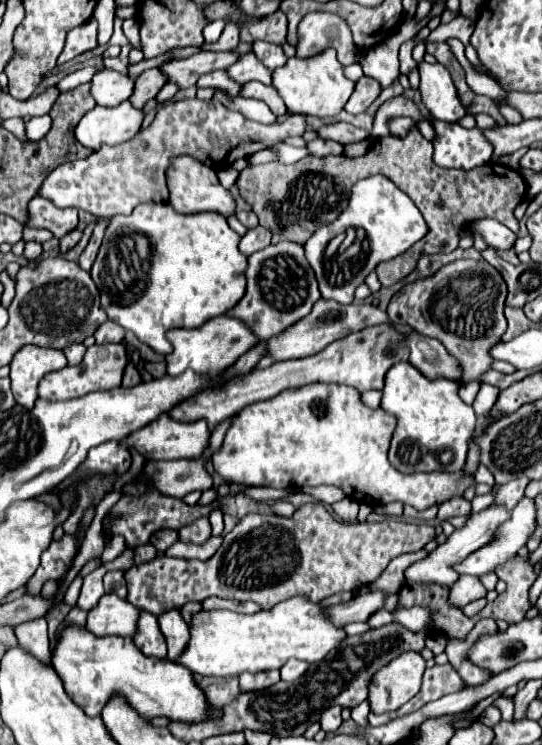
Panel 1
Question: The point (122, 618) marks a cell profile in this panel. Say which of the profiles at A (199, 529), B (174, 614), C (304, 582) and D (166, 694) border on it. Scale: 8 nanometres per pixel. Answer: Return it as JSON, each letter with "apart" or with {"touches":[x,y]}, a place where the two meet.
{"A":"apart","B":"apart","C":{"touches":[132,604]},"D":{"touches":[105,635]}}

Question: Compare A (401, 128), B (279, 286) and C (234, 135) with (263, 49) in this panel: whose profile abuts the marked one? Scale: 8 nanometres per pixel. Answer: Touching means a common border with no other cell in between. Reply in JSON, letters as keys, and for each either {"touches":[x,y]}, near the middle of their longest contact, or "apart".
{"A":"apart","B":"apart","C":"apart"}

